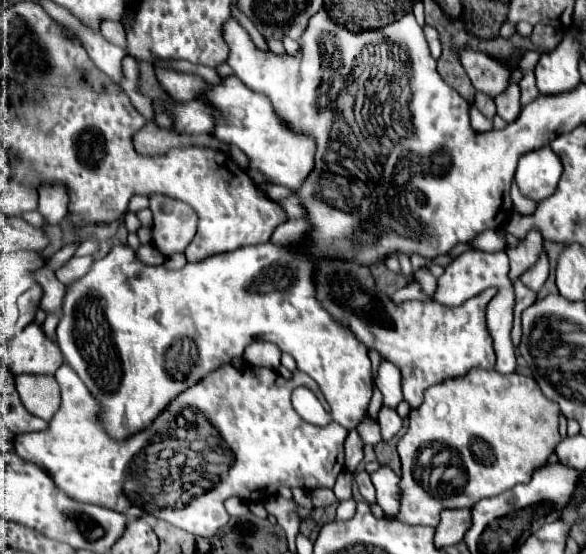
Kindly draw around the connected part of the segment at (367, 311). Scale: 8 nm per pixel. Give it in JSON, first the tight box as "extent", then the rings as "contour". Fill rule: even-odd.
{"extent":[315,259,497,409],"contour":[[[323,259],[315,263],[315,291],[325,311],[367,347],[375,349],[385,361],[401,369],[403,399],[411,409],[423,401],[425,389],[447,379],[463,377],[471,369],[495,367],[493,341],[487,331],[485,309],[489,299],[497,295],[491,287],[469,299],[463,307],[443,307],[435,301],[403,301],[395,305],[391,297],[377,287],[367,265],[347,259]]]}

